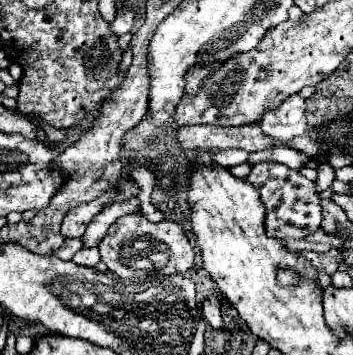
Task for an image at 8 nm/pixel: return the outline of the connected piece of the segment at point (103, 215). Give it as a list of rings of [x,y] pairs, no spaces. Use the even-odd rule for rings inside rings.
[[[132,198],[132,202],[114,202],[112,206],[106,206],[100,214],[96,214],[94,218],[92,218],[92,222],[88,224],[88,228],[86,228],[86,232],[84,232],[84,246],[86,248],[90,248],[90,246],[96,246],[98,242],[100,242],[100,238],[104,238],[104,234],[108,232],[108,226],[116,220],[116,218],[120,218],[120,216],[124,216],[124,214],[132,214],[132,212],[136,212],[140,208],[140,200],[138,198]]]

